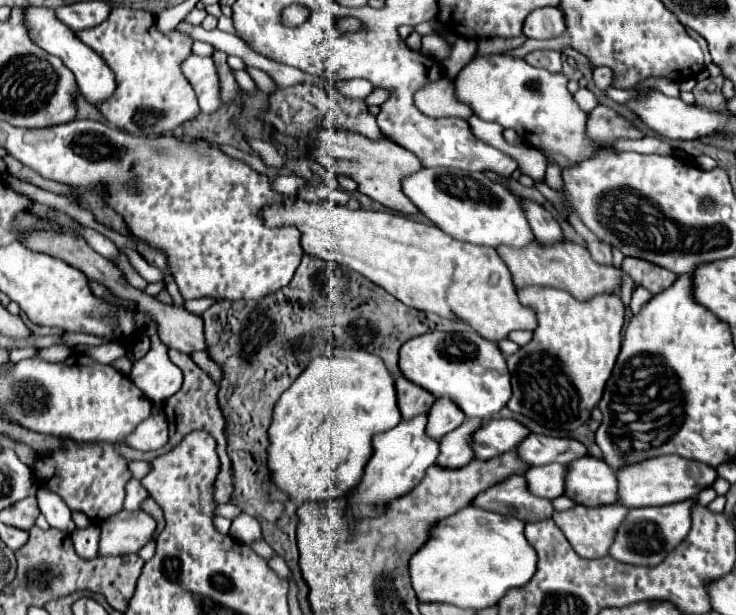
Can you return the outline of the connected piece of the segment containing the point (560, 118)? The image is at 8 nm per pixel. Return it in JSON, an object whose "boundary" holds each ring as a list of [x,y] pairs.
{"boundary":[[[477,55],[455,77],[455,95],[457,101],[469,105],[471,111],[483,121],[493,121],[503,129],[517,131],[525,145],[541,149],[555,165],[559,165],[561,171],[595,157],[603,149],[611,149],[613,153],[673,153],[671,145],[657,137],[645,137],[639,141],[617,139],[605,145],[593,141],[585,135],[587,113],[579,109],[573,95],[567,91],[567,77],[563,73],[549,73],[547,69],[531,67],[523,59],[507,55]]]}

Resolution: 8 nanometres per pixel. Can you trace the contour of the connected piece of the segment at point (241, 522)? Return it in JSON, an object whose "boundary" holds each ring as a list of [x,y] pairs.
{"boundary":[[[247,513],[239,515],[235,521],[233,521],[233,539],[243,543],[243,545],[251,545],[255,543],[257,539],[261,539],[261,529],[259,529],[259,523],[249,517]]]}

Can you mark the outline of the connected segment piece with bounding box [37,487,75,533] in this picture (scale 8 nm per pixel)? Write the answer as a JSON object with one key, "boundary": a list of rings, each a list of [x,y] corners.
{"boundary":[[[40,487],[37,490],[37,501],[39,501],[39,509],[45,515],[47,523],[55,529],[61,529],[65,533],[71,533],[75,529],[75,523],[71,521],[71,511],[69,507],[46,487]]]}

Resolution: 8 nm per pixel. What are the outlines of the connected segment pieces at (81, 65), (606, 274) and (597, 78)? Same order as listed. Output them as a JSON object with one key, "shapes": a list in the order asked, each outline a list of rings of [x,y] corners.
{"shapes":[[[[27,5],[23,9],[25,13],[25,27],[27,27],[27,33],[31,37],[31,41],[35,45],[39,45],[41,49],[45,49],[47,53],[51,55],[57,55],[65,67],[75,75],[75,81],[79,85],[79,91],[85,95],[85,99],[93,105],[101,103],[105,97],[113,95],[115,91],[115,77],[113,77],[113,71],[101,61],[101,57],[97,57],[93,53],[93,49],[89,49],[85,43],[81,43],[73,31],[63,25],[61,21],[57,21],[53,9],[47,9],[47,7],[35,7],[35,5]]],[[[531,241],[523,249],[499,245],[497,253],[509,267],[517,289],[527,287],[527,285],[555,287],[555,289],[565,289],[565,291],[577,295],[577,299],[587,301],[593,295],[611,293],[621,287],[621,269],[595,263],[585,247],[571,243],[571,241],[559,241],[553,245],[539,245],[537,241]]],[[[595,67],[593,69],[593,81],[599,89],[609,89],[613,85],[613,71],[609,67]]]]}

